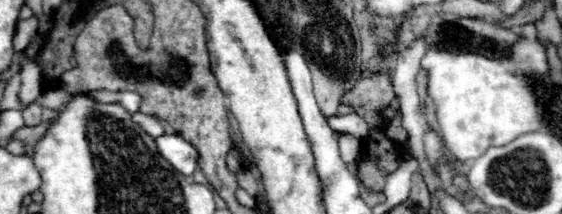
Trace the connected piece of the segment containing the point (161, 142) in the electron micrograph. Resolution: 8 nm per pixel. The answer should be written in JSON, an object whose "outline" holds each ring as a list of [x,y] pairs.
{"outline":[[[160,135],[154,139],[156,147],[160,151],[160,155],[182,175],[190,177],[196,169],[198,163],[198,155],[196,149],[184,141],[180,135]]]}

